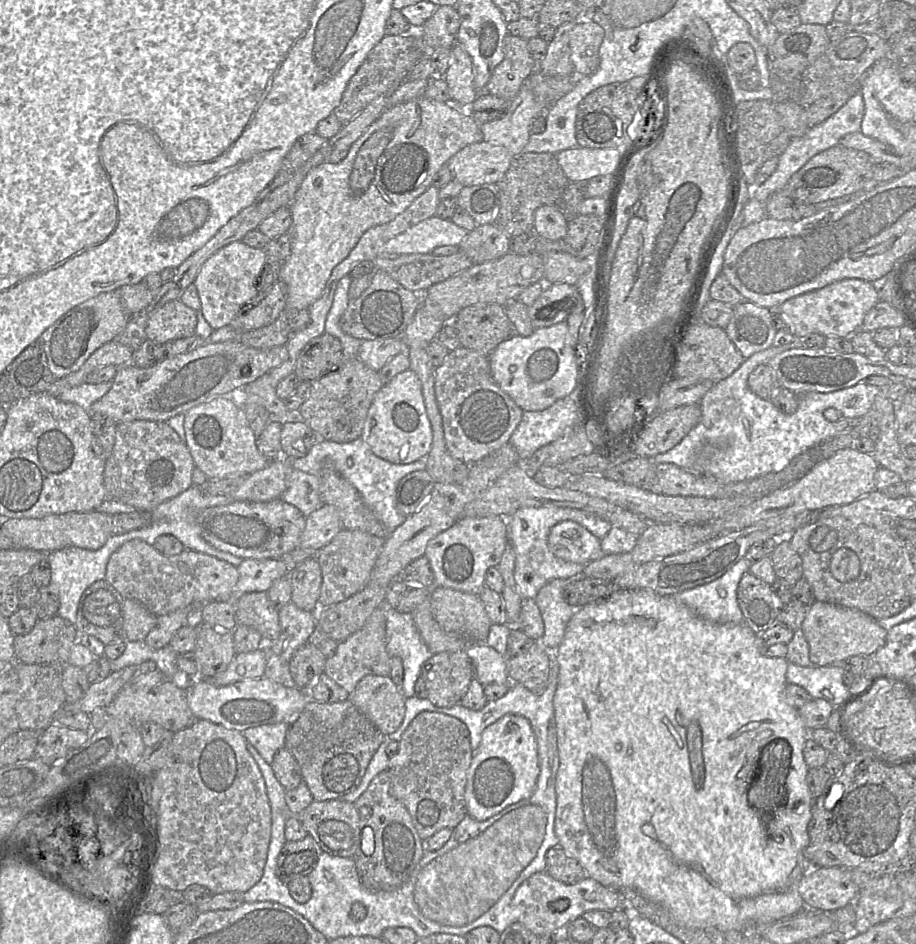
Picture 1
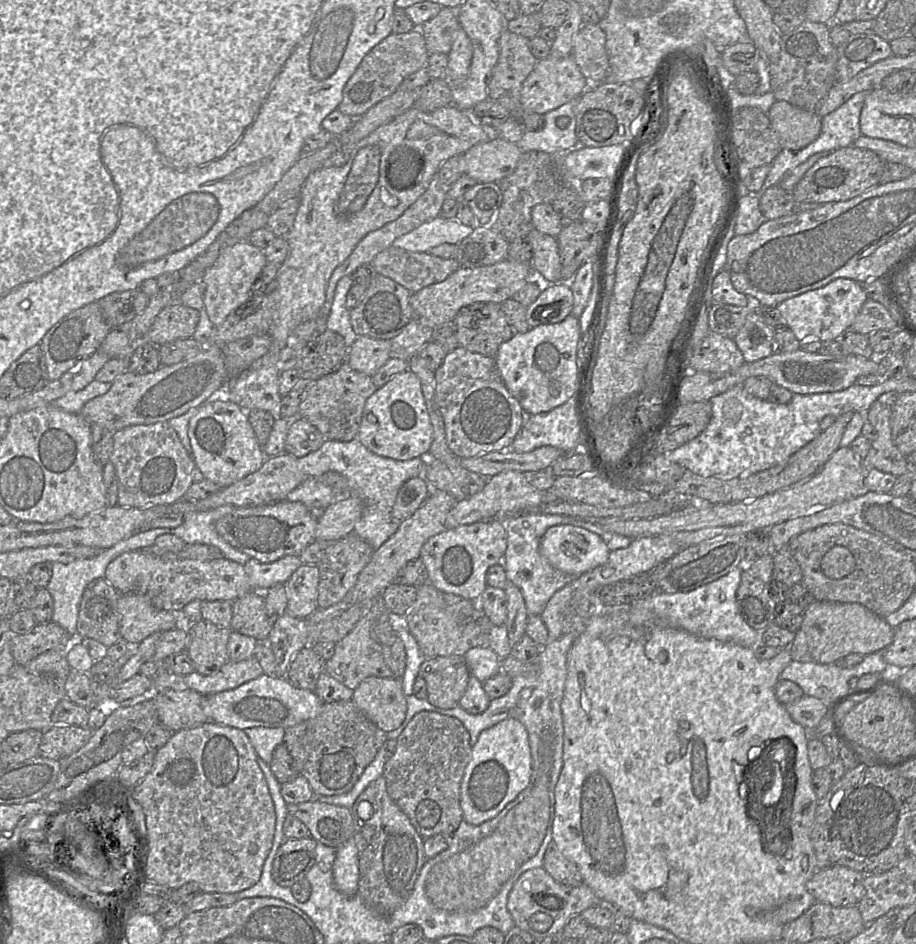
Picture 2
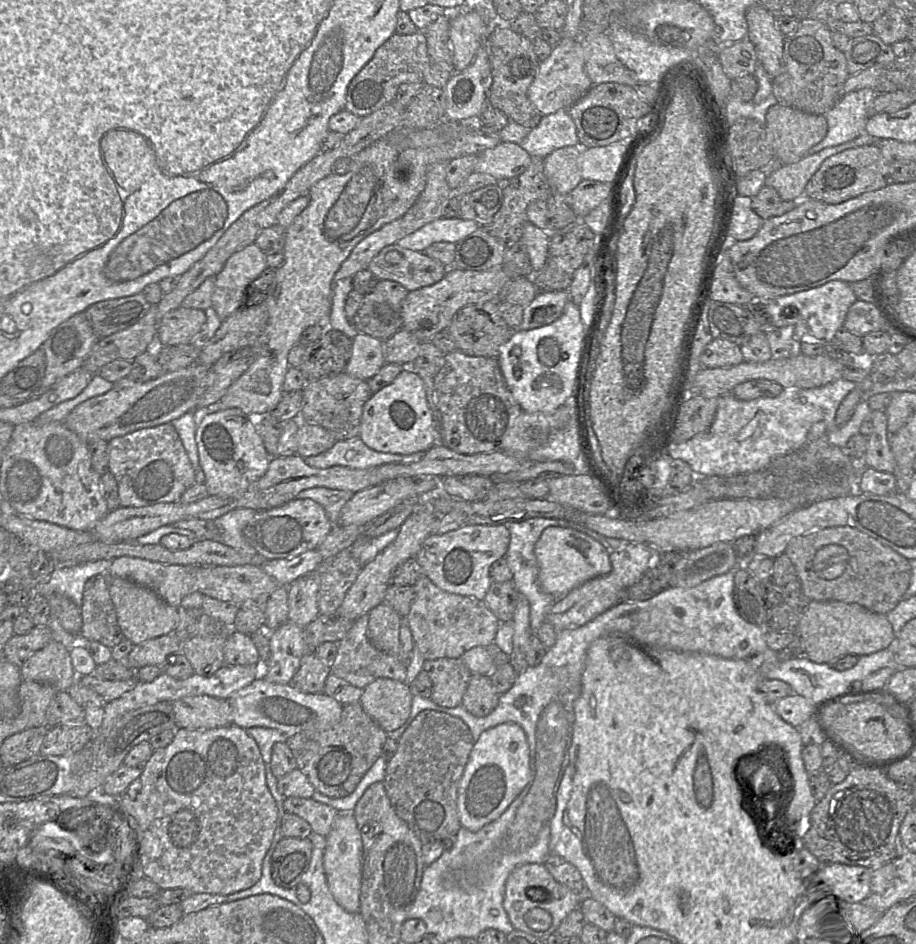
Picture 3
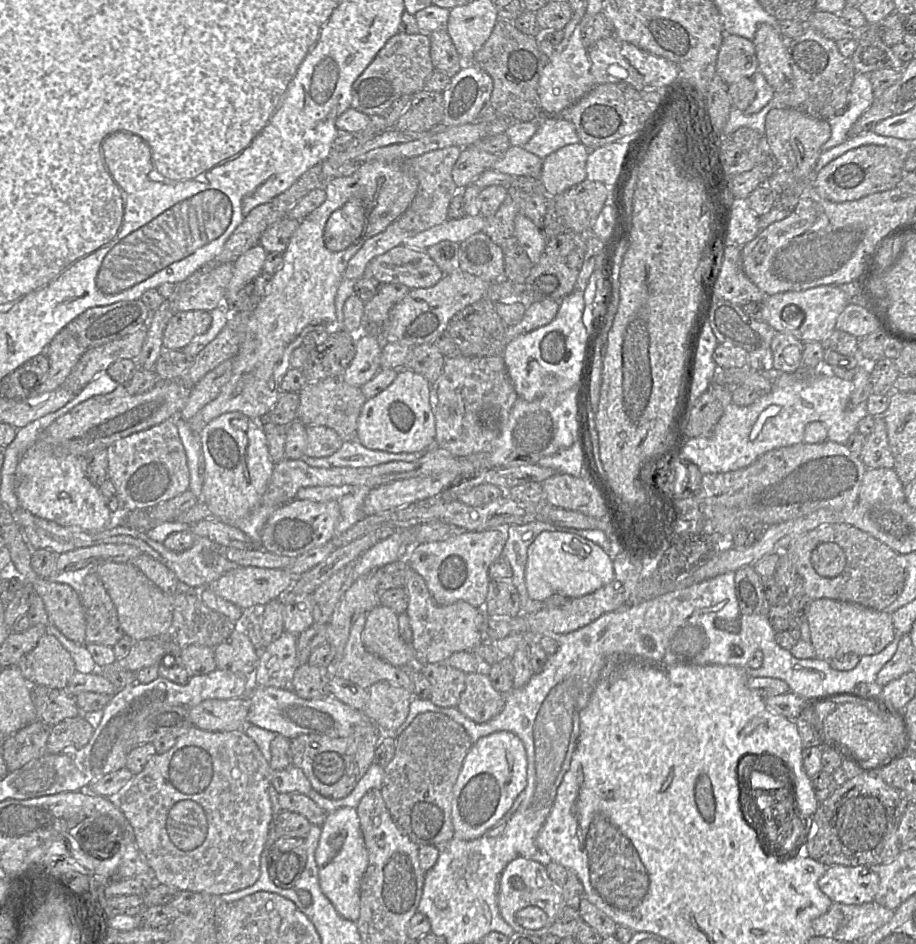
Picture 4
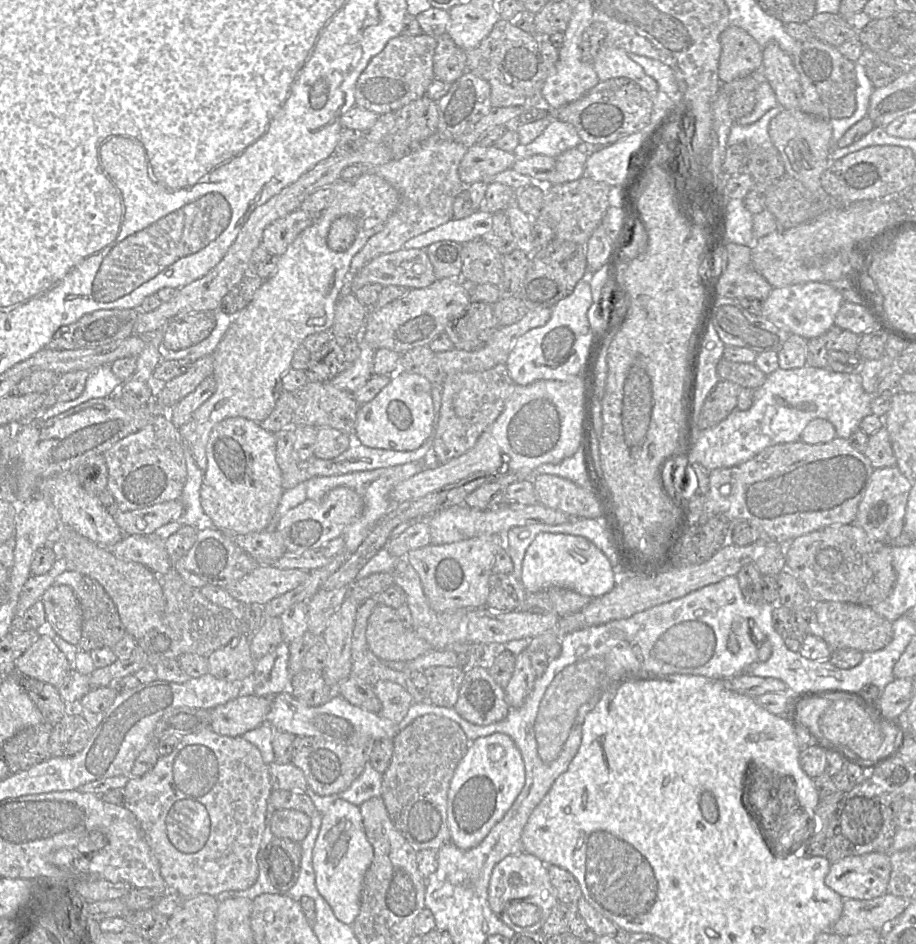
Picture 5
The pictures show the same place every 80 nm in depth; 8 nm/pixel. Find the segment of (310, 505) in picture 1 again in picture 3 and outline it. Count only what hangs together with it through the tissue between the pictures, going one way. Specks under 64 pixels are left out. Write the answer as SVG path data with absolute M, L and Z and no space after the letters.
M314 487L301 491L295 499L311 499L325 508L333 525L339 525L341 510L355 493L326 487Z

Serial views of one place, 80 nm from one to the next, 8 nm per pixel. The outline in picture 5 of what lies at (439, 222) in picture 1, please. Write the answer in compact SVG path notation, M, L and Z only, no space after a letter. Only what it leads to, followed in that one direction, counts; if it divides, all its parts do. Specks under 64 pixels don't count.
M484 210L475 211L461 220L450 220L434 229L406 241L404 249L426 249L439 241L453 241L466 244L480 239L492 228L493 214Z

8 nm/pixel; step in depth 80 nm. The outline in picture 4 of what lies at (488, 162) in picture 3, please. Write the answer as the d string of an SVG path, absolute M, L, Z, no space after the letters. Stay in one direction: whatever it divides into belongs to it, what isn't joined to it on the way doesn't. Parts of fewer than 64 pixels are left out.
M510 146L498 156L492 169L515 177L539 178L542 165L543 160L526 151L524 147Z

